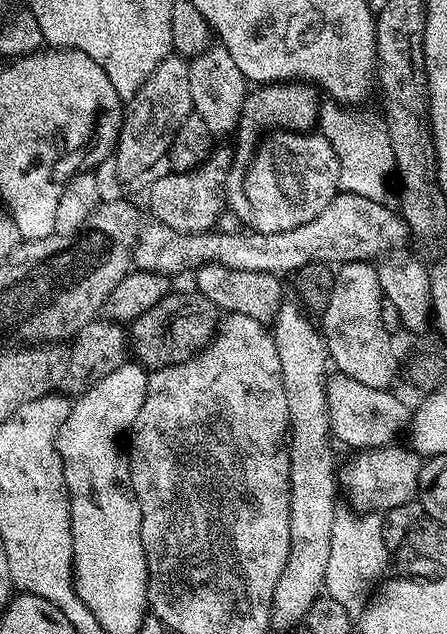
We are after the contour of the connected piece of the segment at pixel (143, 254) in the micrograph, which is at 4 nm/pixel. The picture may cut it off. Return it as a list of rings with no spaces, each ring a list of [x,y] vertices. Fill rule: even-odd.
[[[339,191],[336,197],[306,226],[294,226],[294,230],[278,230],[277,232],[258,232],[247,230],[248,232],[220,232],[213,230],[210,232],[198,232],[195,234],[185,234],[170,230],[164,224],[155,222],[150,226],[141,227],[140,237],[136,239],[136,249],[132,251],[132,259],[135,267],[142,271],[163,272],[173,274],[180,272],[183,268],[195,270],[201,264],[222,264],[234,270],[254,270],[255,272],[271,272],[273,274],[294,274],[302,266],[307,264],[326,264],[329,266],[339,266],[348,264],[351,260],[375,261],[383,258],[389,252],[394,252],[405,247],[404,244],[410,239],[410,231],[404,223],[403,216],[399,211],[388,209],[387,203],[379,204],[370,198],[362,198],[358,194],[350,194],[346,191]]]

